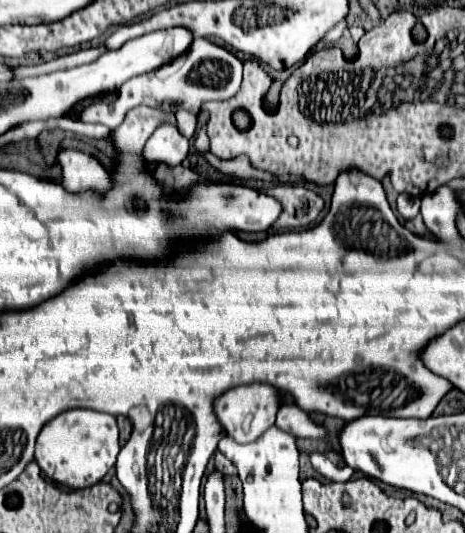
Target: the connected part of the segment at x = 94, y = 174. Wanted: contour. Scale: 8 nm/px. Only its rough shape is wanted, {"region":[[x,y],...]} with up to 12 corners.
{"region":[[61,148],[63,186],[69,192],[107,190],[111,178],[95,158]]}

